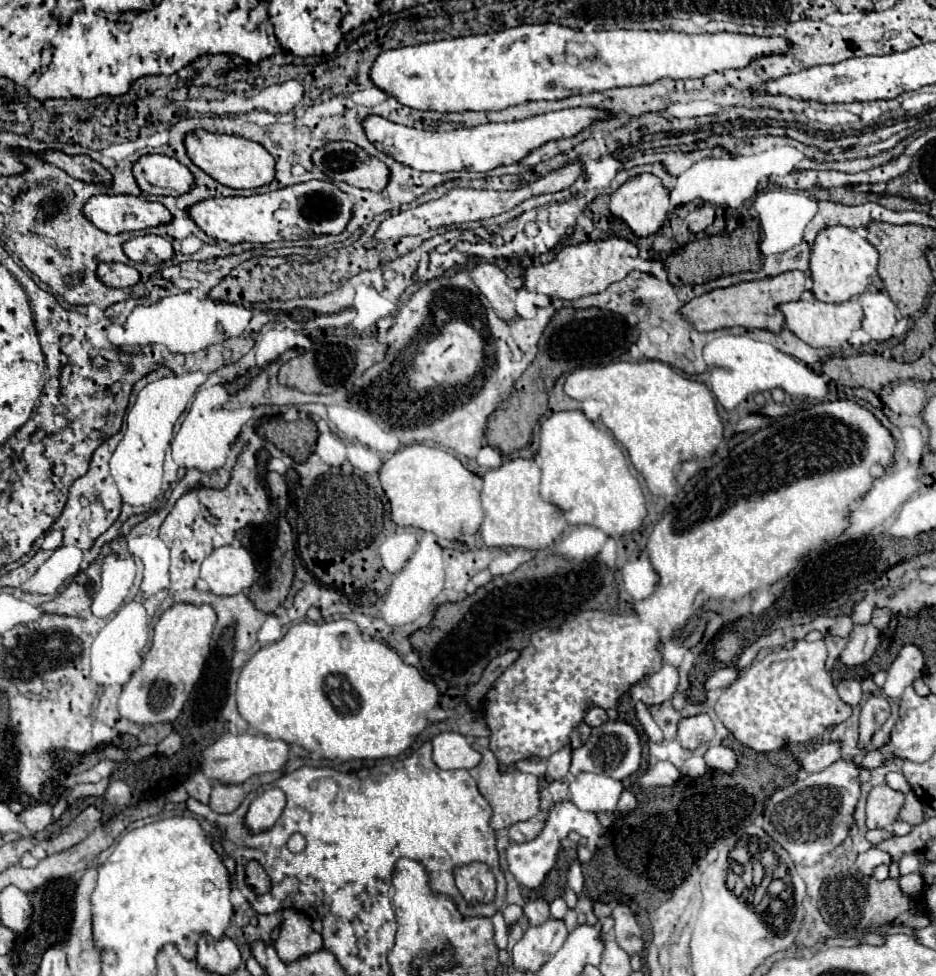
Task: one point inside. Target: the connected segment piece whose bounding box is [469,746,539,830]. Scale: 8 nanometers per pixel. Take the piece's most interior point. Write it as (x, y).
(514, 796)

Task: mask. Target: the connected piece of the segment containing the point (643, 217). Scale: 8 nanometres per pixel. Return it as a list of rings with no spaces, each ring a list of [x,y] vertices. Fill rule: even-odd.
[[[641,174],[625,182],[621,188],[617,188],[611,194],[609,210],[615,220],[621,220],[635,236],[647,238],[657,234],[663,228],[663,222],[669,212],[669,192],[663,188],[661,180],[653,174]]]

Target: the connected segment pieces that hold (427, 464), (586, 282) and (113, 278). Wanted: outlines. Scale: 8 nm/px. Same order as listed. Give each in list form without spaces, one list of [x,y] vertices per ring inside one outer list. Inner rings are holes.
[[[413,444],[395,452],[379,470],[379,482],[391,504],[391,520],[397,526],[421,528],[451,542],[461,534],[477,534],[483,508],[475,476],[439,446]]]
[[[611,238],[597,242],[583,242],[579,246],[563,248],[557,258],[545,266],[531,266],[525,270],[525,288],[529,292],[545,294],[551,300],[577,300],[587,294],[605,292],[613,282],[623,280],[631,270],[631,262],[637,258],[637,246],[629,240]]]
[[[99,264],[97,276],[107,286],[115,286],[115,288],[129,288],[139,282],[139,272],[127,264],[111,264],[111,266]]]

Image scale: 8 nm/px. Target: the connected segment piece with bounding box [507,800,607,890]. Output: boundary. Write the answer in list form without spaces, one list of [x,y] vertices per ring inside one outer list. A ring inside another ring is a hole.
[[[569,800],[567,802],[559,802],[551,808],[549,812],[549,820],[543,828],[543,832],[531,840],[531,842],[525,842],[525,844],[511,844],[507,848],[507,864],[509,864],[509,872],[515,876],[517,884],[519,886],[525,886],[529,890],[535,890],[543,884],[545,876],[549,874],[549,870],[555,866],[555,860],[557,860],[557,850],[559,850],[559,844],[563,838],[567,838],[569,832],[579,832],[585,840],[587,840],[587,848],[593,852],[593,850],[599,850],[605,846],[605,840],[607,840],[607,828],[601,826],[601,822],[597,820],[597,816],[593,812],[581,812],[577,810]]]

